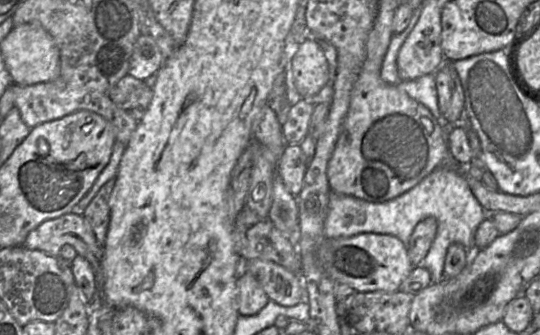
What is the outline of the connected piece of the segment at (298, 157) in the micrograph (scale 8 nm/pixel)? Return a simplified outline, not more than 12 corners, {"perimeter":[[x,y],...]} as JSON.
{"perimeter":[[299,144],[286,145],[278,176],[287,190],[300,193],[307,169]]}

